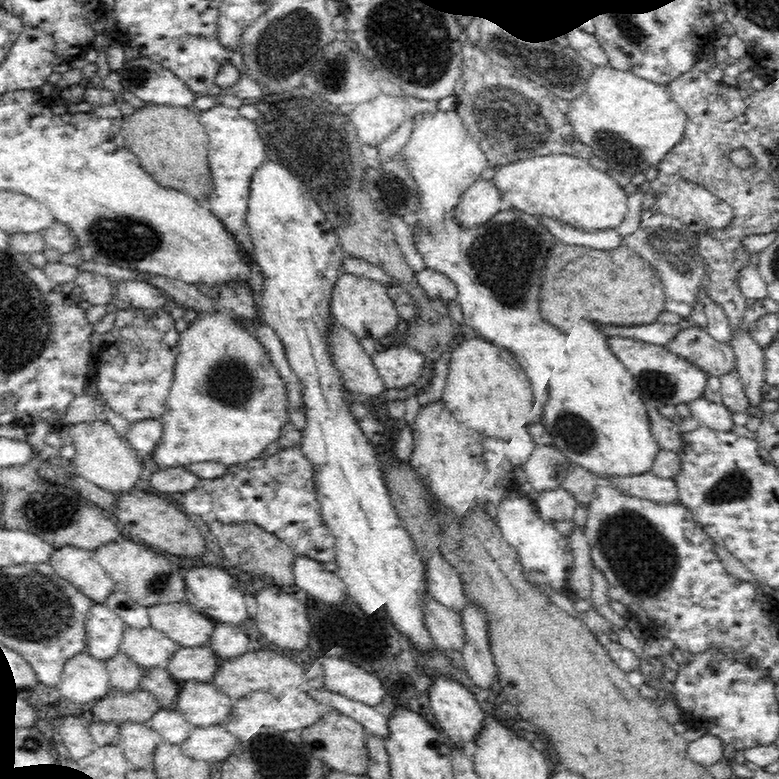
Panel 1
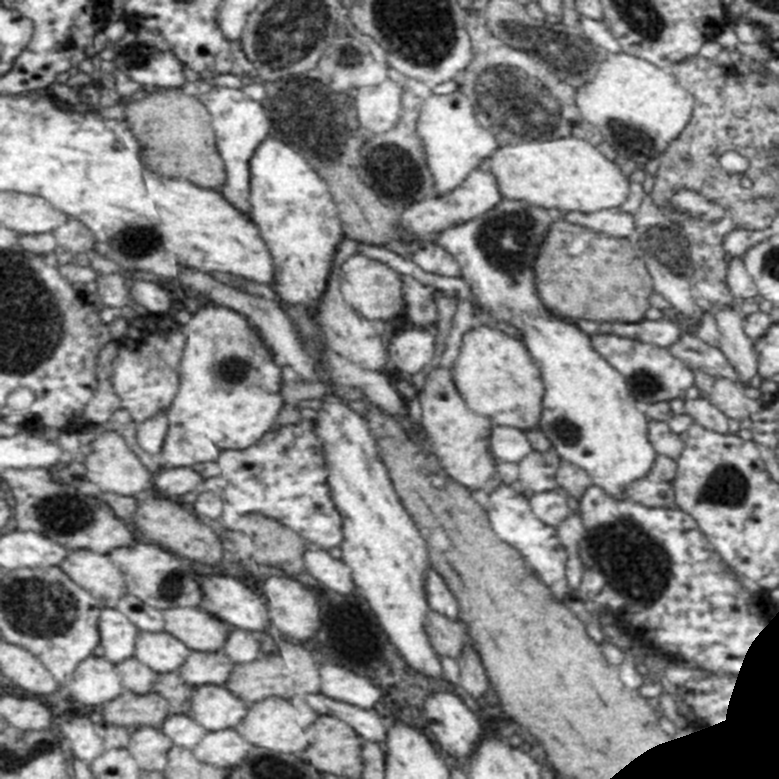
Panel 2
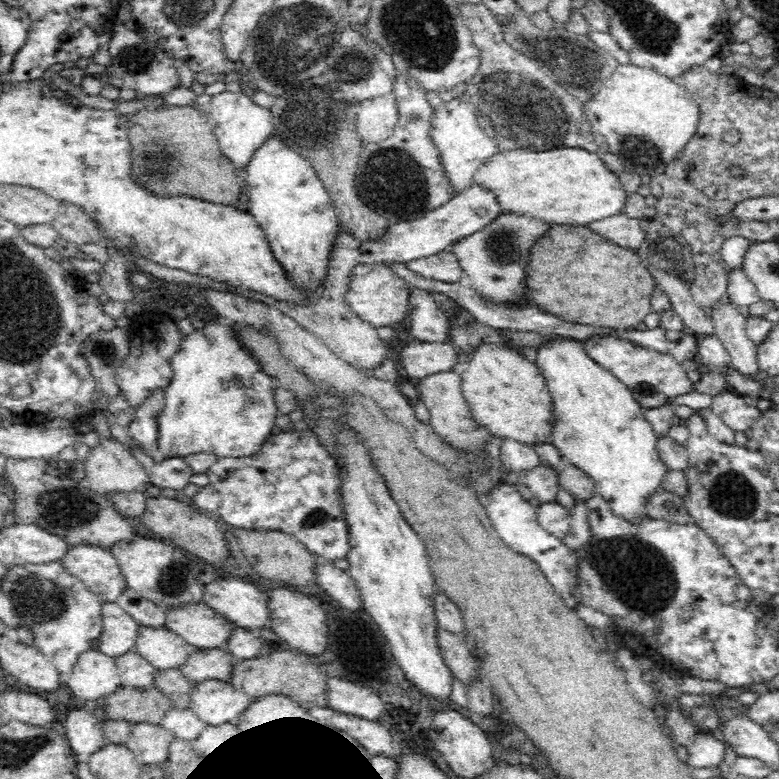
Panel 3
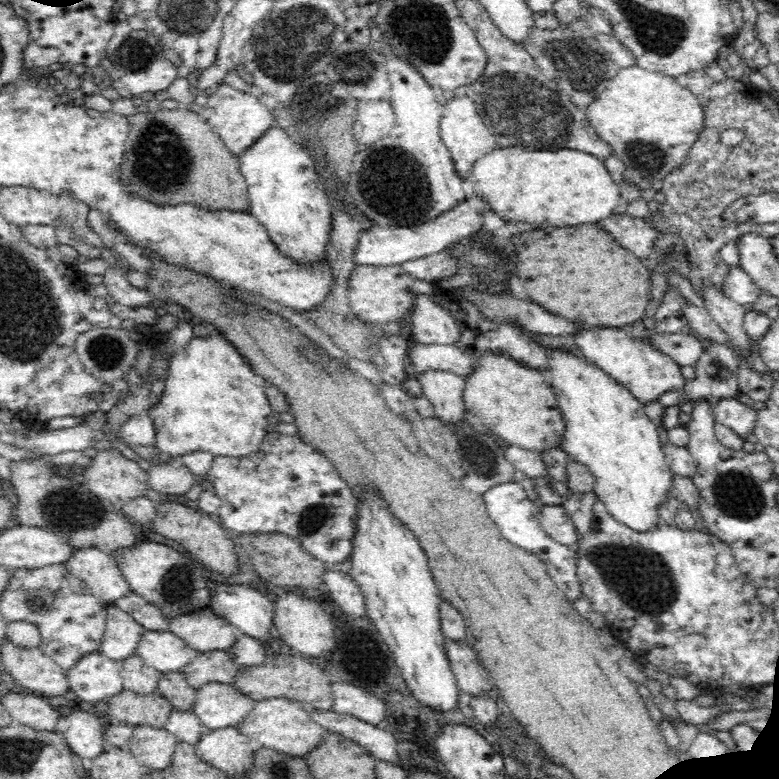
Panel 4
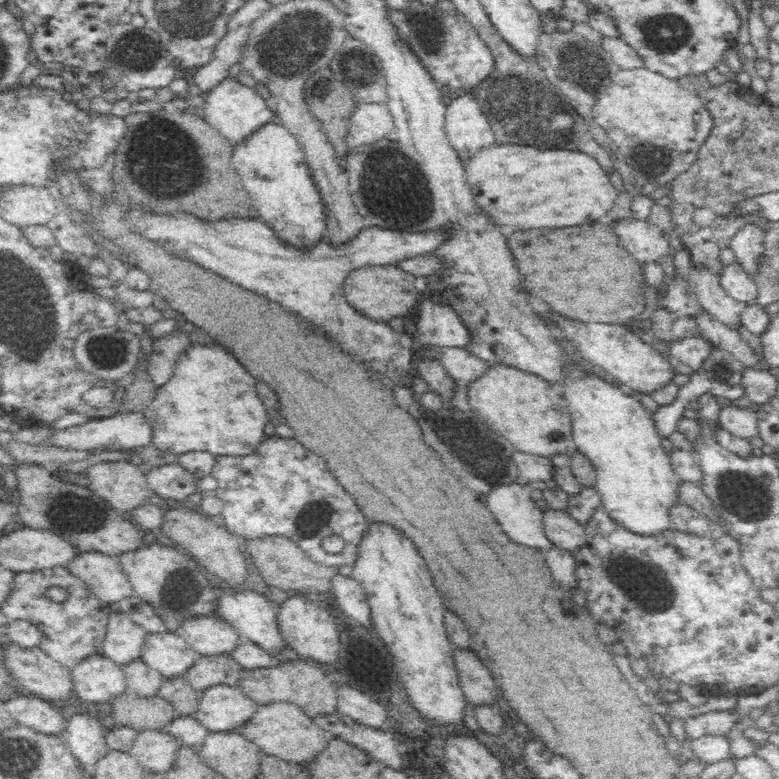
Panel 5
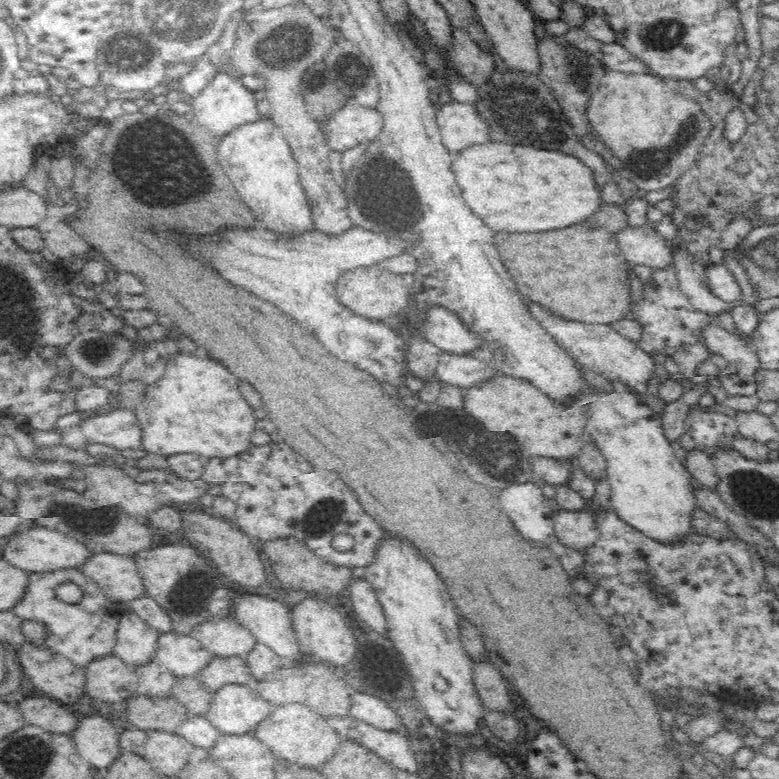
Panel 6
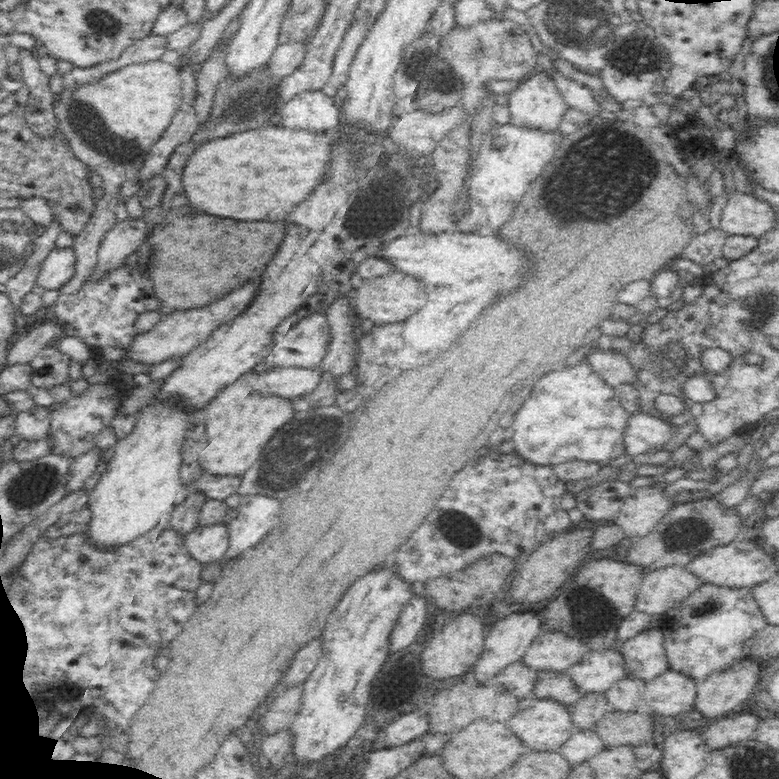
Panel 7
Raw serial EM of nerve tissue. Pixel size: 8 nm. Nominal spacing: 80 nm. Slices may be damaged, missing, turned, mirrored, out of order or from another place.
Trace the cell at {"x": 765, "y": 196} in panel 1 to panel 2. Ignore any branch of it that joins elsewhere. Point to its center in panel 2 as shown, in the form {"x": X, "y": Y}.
{"x": 769, "y": 118}

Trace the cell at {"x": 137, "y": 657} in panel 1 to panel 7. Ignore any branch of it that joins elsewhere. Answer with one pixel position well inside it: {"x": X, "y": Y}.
{"x": 598, "y": 670}

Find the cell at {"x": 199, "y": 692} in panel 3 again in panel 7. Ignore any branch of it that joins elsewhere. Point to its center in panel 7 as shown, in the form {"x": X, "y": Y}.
{"x": 543, "y": 725}

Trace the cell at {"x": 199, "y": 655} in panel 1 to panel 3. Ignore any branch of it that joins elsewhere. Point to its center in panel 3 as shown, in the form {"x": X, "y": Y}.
{"x": 207, "y": 664}

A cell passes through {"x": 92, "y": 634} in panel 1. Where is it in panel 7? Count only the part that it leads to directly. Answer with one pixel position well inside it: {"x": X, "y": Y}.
{"x": 644, "y": 657}

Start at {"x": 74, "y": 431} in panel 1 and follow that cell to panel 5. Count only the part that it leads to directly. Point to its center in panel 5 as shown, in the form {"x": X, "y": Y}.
{"x": 122, "y": 485}

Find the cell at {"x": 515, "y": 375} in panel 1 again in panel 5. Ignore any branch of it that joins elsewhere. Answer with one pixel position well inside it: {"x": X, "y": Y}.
{"x": 531, "y": 414}

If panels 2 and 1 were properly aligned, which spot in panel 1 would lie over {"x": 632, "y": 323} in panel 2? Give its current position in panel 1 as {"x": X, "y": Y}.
{"x": 642, "y": 322}

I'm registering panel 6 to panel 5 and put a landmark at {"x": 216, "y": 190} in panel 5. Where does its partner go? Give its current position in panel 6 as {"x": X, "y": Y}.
{"x": 207, "y": 192}

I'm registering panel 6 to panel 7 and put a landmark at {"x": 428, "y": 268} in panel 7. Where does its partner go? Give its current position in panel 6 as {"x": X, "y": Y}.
{"x": 336, "y": 260}

